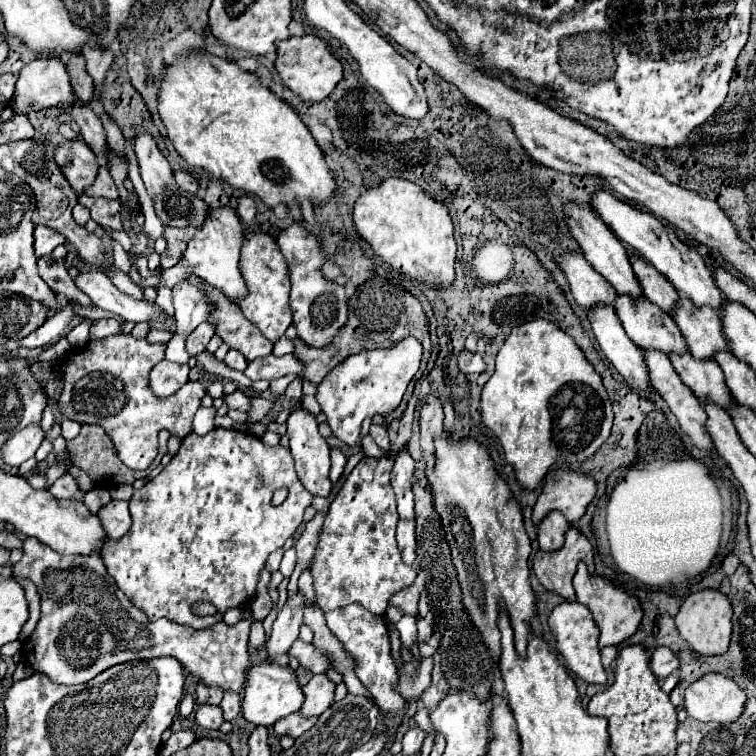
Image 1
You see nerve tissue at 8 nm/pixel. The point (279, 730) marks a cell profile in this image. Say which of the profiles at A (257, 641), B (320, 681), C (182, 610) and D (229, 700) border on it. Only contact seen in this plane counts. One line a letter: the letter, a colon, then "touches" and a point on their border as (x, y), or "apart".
A: apart
B: touches (304, 716)
C: apart
D: apart

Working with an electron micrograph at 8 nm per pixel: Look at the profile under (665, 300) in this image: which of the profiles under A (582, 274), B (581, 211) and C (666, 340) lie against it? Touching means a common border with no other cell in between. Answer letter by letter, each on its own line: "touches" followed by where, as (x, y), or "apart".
A: apart
B: touches (636, 277)
C: touches (658, 307)

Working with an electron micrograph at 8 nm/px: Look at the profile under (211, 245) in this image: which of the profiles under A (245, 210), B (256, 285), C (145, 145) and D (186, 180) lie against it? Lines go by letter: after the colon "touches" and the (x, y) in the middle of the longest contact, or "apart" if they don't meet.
A: touches (241, 220)
B: touches (240, 269)
C: touches (206, 220)
D: apart

